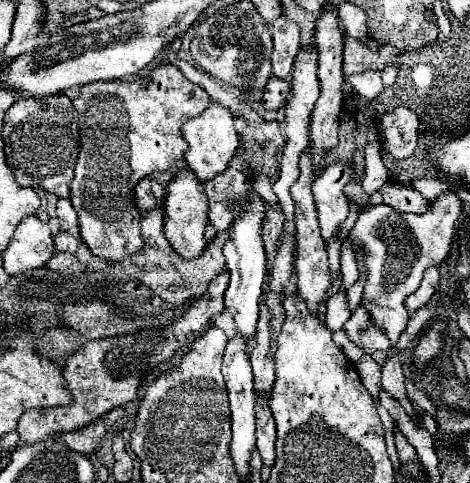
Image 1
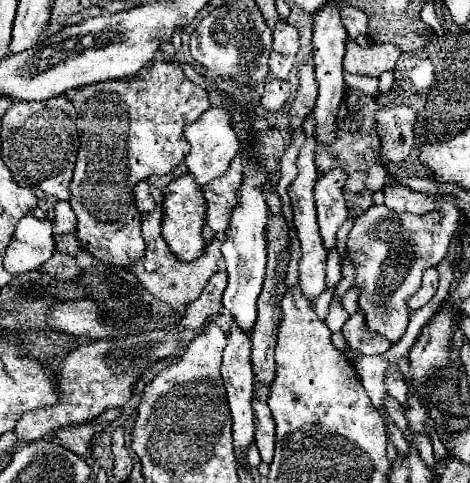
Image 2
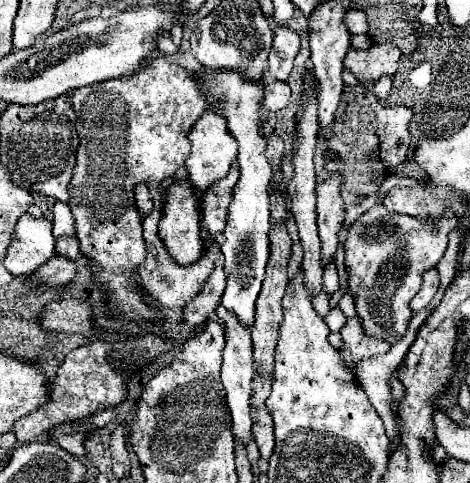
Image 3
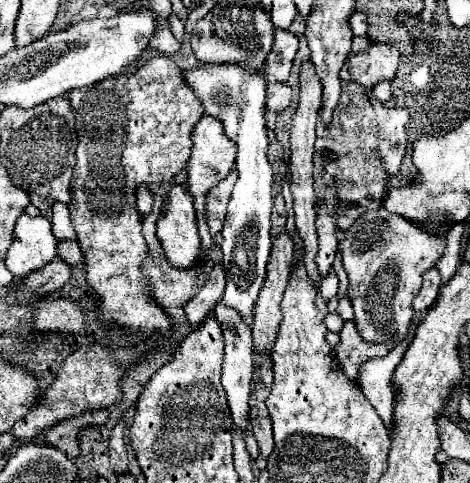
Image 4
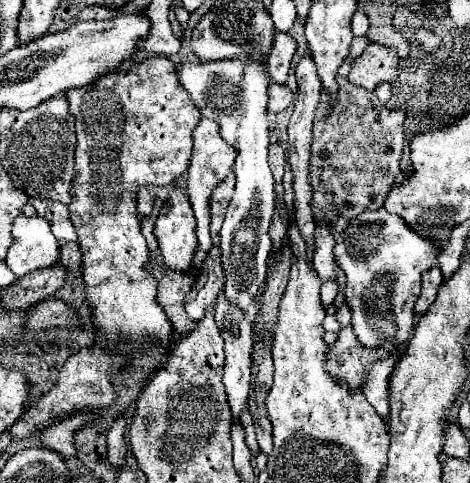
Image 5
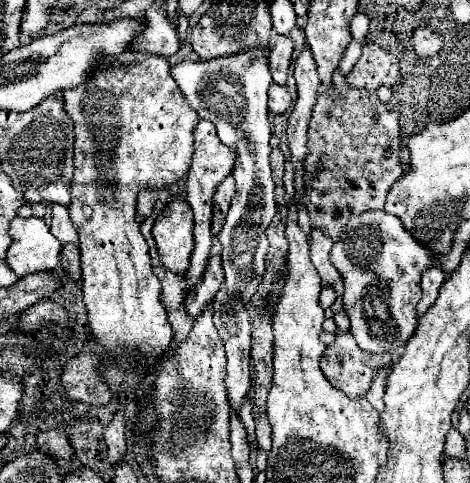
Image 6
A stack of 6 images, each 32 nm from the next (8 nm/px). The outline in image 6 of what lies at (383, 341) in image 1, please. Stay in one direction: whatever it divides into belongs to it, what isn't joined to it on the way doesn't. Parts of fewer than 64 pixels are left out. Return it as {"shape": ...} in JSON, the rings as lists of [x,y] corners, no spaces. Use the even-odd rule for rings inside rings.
{"shape":[[[350,330],[338,332],[336,340],[326,348],[322,368],[328,374],[328,380],[338,388],[344,388],[348,396],[364,396],[370,388],[376,368],[390,364],[386,356],[374,356],[360,350]]]}

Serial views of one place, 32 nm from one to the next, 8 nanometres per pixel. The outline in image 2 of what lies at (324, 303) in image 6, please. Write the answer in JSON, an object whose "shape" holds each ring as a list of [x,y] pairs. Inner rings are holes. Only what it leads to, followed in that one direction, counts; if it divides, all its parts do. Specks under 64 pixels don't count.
{"shape":[[[334,246],[328,250],[328,288],[336,286],[340,282],[340,276],[342,276],[340,274],[340,254]]]}

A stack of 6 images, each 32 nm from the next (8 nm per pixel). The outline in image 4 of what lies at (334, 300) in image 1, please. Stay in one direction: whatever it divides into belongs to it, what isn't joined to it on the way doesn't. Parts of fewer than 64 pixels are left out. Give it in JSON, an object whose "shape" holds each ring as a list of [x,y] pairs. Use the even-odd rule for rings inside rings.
{"shape":[[[330,312],[326,318],[324,318],[324,324],[330,332],[340,332],[340,328],[344,326],[344,318],[338,314],[338,312]]]}

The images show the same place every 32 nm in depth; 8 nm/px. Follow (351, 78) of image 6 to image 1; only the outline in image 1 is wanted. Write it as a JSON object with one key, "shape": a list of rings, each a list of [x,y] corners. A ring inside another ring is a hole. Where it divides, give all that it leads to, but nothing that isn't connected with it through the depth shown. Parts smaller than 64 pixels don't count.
{"shape":[[[344,34],[344,74],[360,74],[366,70],[382,70],[382,60],[386,60],[384,56],[392,56],[394,52],[398,52],[396,48],[392,48],[390,44],[382,46],[382,52],[372,52],[366,44],[362,44],[360,40],[352,38],[350,34]]]}

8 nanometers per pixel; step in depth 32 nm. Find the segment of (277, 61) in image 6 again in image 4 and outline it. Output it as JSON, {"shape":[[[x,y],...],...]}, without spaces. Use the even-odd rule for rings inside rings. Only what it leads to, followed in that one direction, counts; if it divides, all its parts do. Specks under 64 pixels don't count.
{"shape":[[[274,30],[274,44],[272,52],[268,54],[268,74],[274,76],[278,82],[286,82],[292,70],[292,60],[298,52],[298,36],[288,30]]]}

